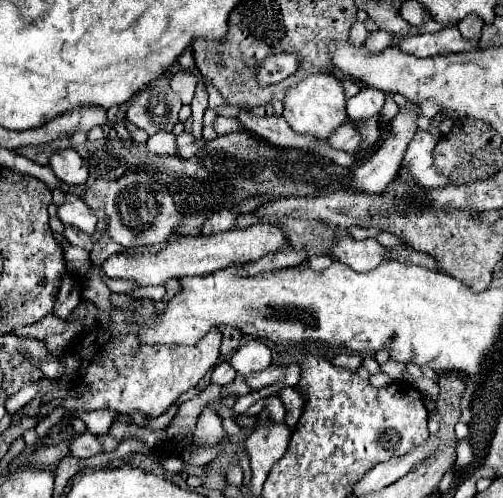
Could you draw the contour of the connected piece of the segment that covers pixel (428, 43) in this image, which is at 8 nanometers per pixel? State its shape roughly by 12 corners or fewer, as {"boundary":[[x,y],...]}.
{"boundary":[[457,26],[399,42],[417,58],[477,50]]}

